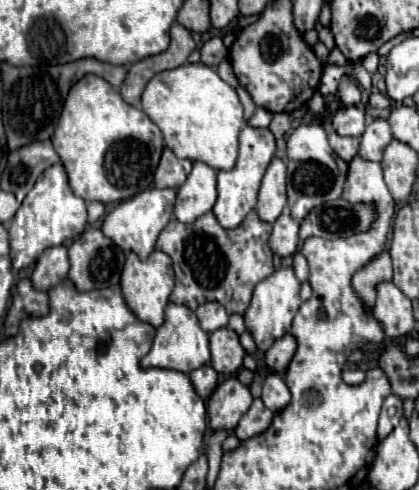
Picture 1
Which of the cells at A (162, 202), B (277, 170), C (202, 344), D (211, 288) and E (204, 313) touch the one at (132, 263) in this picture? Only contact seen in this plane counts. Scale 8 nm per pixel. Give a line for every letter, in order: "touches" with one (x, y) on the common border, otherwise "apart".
A: touches (138, 255)
B: apart
C: touches (164, 315)
D: touches (172, 268)
E: apart

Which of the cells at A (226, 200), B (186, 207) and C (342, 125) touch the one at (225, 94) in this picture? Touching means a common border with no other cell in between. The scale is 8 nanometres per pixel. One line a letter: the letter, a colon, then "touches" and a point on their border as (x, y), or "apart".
A: touches (237, 151)
B: touches (207, 164)
C: apart

